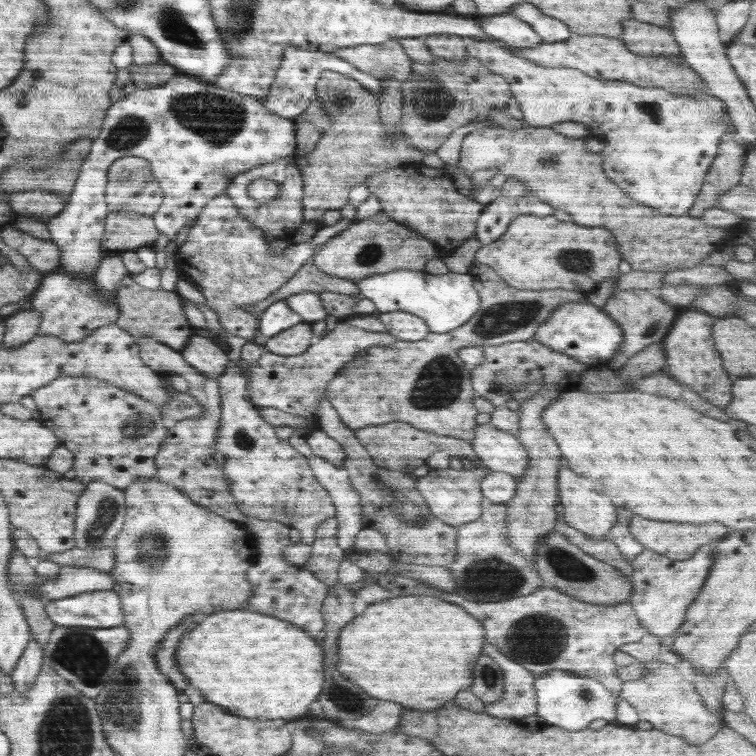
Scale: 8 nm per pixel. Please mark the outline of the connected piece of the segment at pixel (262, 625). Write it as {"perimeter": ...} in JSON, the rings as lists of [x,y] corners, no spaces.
{"perimeter":[[[240,609],[214,612],[185,634],[176,650],[178,670],[186,676],[191,686],[196,686],[204,694],[208,702],[214,702],[230,714],[250,719],[286,723],[310,715],[308,706],[320,696],[324,684],[324,650],[316,644],[316,640],[306,636],[311,633],[274,616]]]}

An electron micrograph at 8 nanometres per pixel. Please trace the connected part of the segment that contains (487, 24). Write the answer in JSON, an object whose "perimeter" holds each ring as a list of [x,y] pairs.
{"perimeter":[[[496,14],[488,18],[477,16],[482,30],[493,39],[510,47],[530,48],[543,42],[541,36],[527,23],[510,14]]]}

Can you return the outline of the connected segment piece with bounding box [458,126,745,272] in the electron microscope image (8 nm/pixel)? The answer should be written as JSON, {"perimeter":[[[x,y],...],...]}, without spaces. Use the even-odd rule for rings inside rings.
{"perimeter":[[[529,126],[520,131],[502,127],[472,132],[460,144],[458,167],[469,175],[491,169],[495,175],[504,174],[510,180],[516,178],[527,186],[529,194],[569,213],[583,227],[604,226],[614,236],[621,260],[626,260],[632,271],[694,268],[711,252],[720,252],[726,245],[732,245],[730,235],[745,231],[740,229],[740,224],[713,227],[689,213],[665,215],[636,202],[604,174],[600,153],[589,152],[584,148],[583,139],[557,134],[551,126]]]}

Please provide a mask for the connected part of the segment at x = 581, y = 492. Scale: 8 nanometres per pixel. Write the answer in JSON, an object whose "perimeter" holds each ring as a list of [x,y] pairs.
{"perimeter":[[[562,468],[562,470],[559,470],[557,477],[558,502],[563,507],[563,519],[572,528],[592,538],[607,537],[609,530],[617,521],[614,504],[608,502],[606,496],[598,496],[598,492],[594,490],[594,484],[588,478],[570,472],[570,468]]]}

